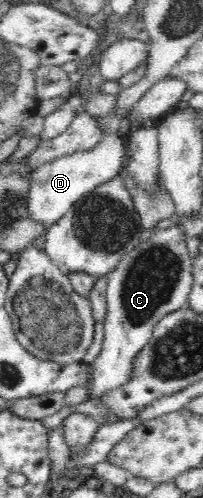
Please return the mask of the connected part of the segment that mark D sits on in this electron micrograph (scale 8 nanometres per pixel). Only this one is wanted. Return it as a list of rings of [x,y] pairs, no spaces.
[[[125,132],[108,134],[100,144],[88,151],[79,151],[41,165],[31,176],[28,193],[28,214],[36,222],[49,227],[62,219],[82,197],[110,178],[119,175],[125,166],[127,146]]]

